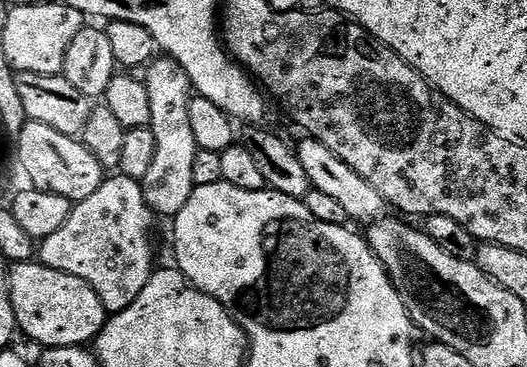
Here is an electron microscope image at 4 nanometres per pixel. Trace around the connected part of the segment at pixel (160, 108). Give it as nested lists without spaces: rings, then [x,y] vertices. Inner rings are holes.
[[[165,55],[151,61],[145,73],[144,80],[148,87],[148,99],[152,99],[152,119],[149,126],[156,135],[156,159],[153,160],[148,175],[144,175],[140,184],[150,210],[159,218],[173,219],[180,211],[184,211],[184,203],[188,203],[195,188],[192,183],[192,162],[196,160],[199,148],[196,143],[196,135],[192,135],[192,119],[188,115],[192,86],[186,72],[171,57]]]

